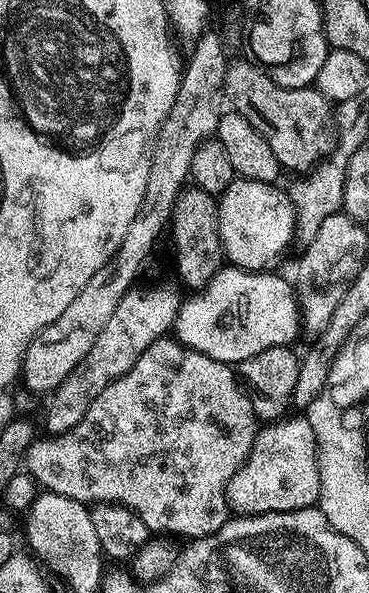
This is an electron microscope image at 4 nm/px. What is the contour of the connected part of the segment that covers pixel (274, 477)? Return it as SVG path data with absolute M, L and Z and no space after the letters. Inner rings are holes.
M293 415L288 419L278 419L258 428L257 438L243 467L227 485L229 508L234 514L246 517L259 517L264 513L291 513L296 509L312 509L321 496L319 481L319 459L317 458L317 439L311 431L308 416Z

